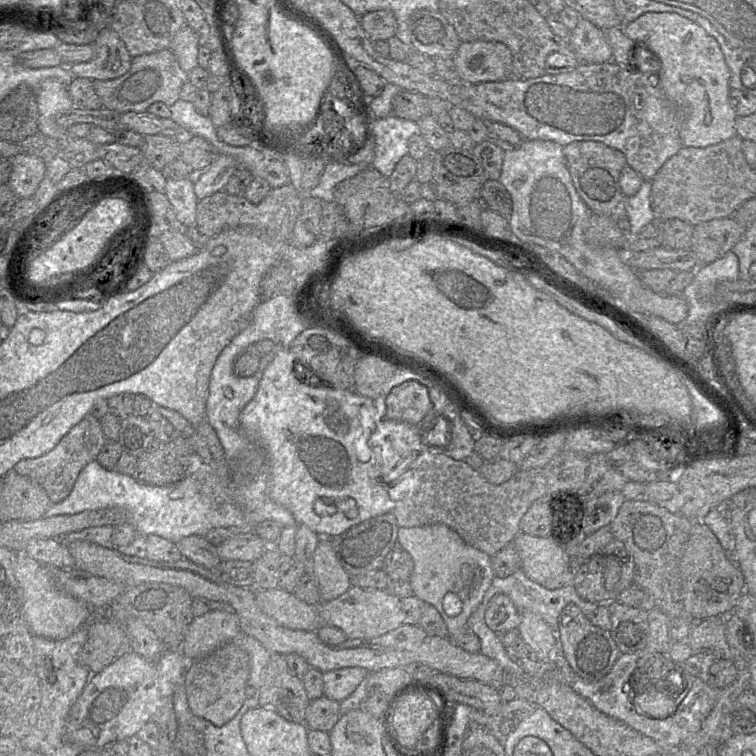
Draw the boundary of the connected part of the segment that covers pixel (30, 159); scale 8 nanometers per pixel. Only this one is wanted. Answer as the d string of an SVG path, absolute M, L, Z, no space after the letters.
M19 152L11 160L12 171L7 185L17 199L33 197L46 176L47 162L26 152Z

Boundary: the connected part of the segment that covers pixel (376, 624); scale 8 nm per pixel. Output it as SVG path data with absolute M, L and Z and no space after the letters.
M353 585L337 599L323 601L319 607L323 624L341 629L348 639L370 640L397 629L404 622L401 600L388 590Z

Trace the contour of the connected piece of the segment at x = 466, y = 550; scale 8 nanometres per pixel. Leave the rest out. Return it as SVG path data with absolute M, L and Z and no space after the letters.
M444 523L399 527L397 542L413 560L413 571L409 579L413 595L437 609L447 626L449 636L459 634L467 628L469 617L480 605L495 577L491 557L468 544L455 530Z

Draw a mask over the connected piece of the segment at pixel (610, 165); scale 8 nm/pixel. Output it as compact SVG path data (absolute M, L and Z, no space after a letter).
M576 141L563 146L563 154L576 192L593 214L610 217L625 196L620 187L620 175L627 165L625 155L606 144Z

